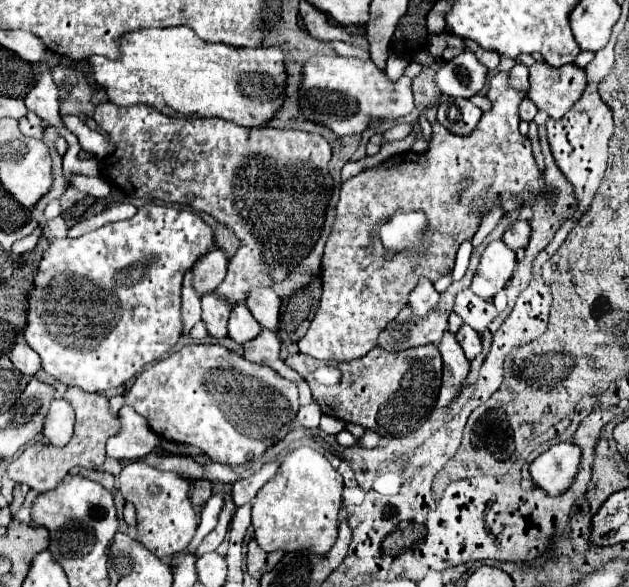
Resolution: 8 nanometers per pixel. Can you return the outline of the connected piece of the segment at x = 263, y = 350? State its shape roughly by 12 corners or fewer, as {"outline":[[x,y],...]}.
{"outline":[[263,329],[243,345],[251,363],[267,365],[281,377],[303,381],[297,371],[281,361],[275,331]]}

